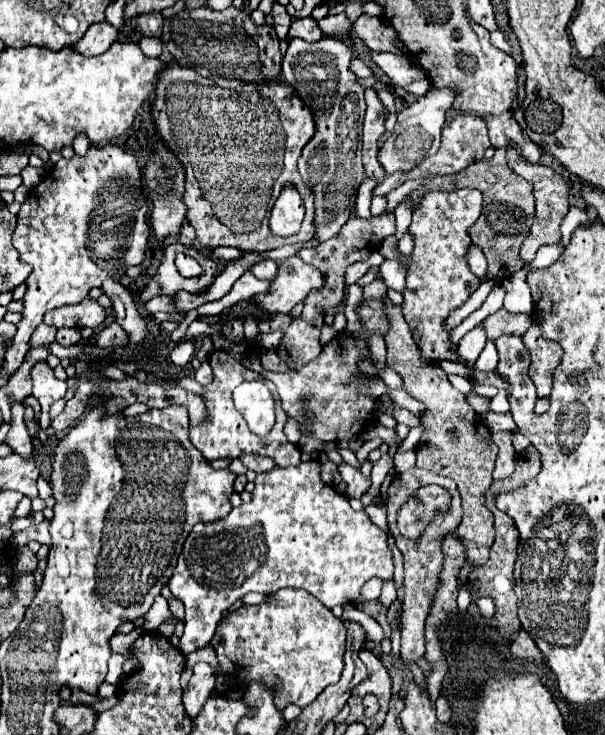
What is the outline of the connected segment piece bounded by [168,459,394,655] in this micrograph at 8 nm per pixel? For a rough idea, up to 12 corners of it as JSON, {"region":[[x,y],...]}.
{"region":[[260,473],[198,523],[172,579],[178,649],[250,591],[332,609],[392,577],[386,531],[320,481]]}

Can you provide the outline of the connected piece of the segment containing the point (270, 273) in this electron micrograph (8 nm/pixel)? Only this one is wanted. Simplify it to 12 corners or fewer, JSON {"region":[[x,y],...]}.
{"region":[[258,261],[250,271],[258,279],[274,279],[278,265],[274,261]]}

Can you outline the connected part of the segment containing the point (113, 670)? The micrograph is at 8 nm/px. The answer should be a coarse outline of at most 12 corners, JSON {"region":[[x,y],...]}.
{"region":[[122,655],[108,659],[106,683],[118,685],[124,675]]}

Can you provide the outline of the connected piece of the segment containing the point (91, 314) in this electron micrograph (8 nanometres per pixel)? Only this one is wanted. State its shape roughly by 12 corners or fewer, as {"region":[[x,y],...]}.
{"region":[[96,299],[50,311],[54,327],[100,327],[108,311]]}

